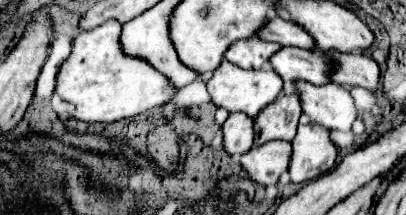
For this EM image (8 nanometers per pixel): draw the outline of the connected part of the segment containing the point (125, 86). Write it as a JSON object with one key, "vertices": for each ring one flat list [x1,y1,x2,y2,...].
{"vertices":[[108,21,92,31,80,33,72,41,72,51,60,65,58,83,54,93,74,107,72,117,88,123,114,123,120,119,142,115,164,103,172,105,166,93,168,79,158,75,158,71,144,63,142,59,132,59,120,51,120,23]]}

